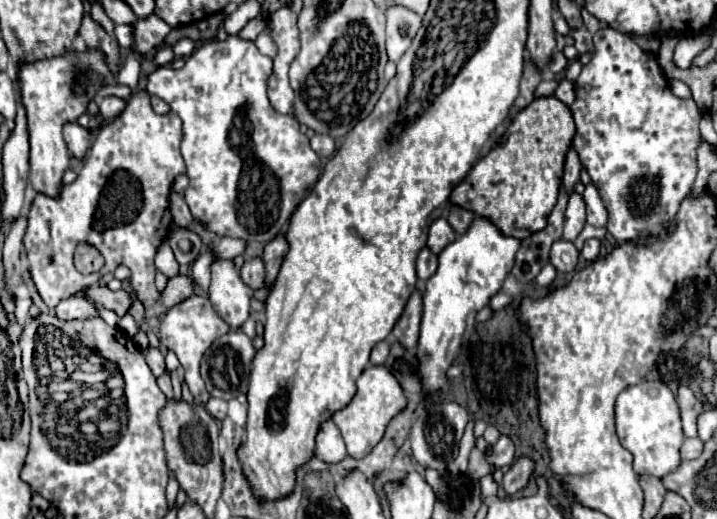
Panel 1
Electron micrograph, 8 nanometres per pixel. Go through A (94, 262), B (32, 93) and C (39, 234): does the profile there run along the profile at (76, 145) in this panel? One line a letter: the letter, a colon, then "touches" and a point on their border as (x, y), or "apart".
A: apart
B: touches (63, 137)
C: touches (88, 148)

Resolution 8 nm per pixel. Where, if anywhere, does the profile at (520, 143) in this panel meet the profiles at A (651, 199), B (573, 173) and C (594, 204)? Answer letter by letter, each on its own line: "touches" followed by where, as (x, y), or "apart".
A: touches (574, 125)
B: touches (564, 166)
C: apart

